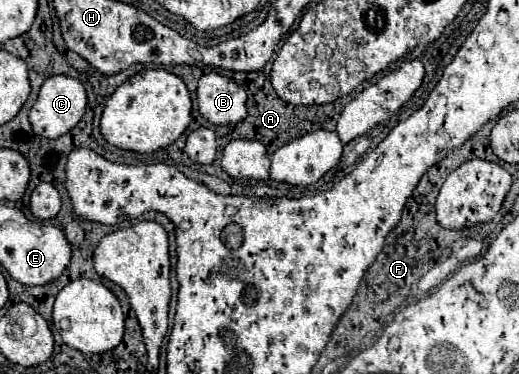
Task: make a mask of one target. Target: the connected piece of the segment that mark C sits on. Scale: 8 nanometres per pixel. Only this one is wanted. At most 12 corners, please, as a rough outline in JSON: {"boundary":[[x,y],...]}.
{"boundary":[[49,77],[29,111],[37,135],[57,139],[81,121],[81,81]]}

